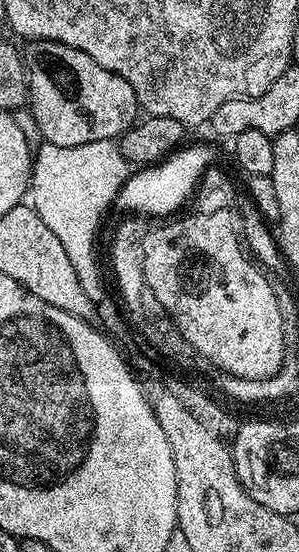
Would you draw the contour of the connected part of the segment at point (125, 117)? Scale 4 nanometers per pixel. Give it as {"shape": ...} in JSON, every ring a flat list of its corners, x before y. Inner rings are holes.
{"shape":[[56,40,31,42,26,47,25,61,30,83,29,109,35,115,35,124,46,143,72,148,85,146,85,142,115,140,140,119,141,109,137,94,133,94,133,86,129,86,125,78,113,74,113,70,105,70,105,66,93,62,89,54]]}

